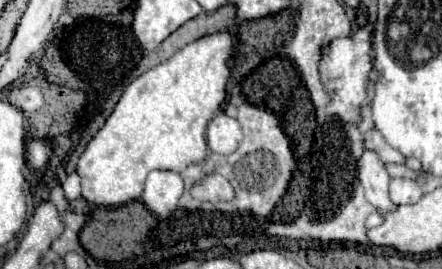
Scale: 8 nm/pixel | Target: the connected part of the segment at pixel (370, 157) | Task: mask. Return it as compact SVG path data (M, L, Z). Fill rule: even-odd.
M364 150L360 160L360 182L366 192L366 200L378 208L380 212L396 210L396 204L388 196L390 176L384 168L384 162L378 158L376 152Z

